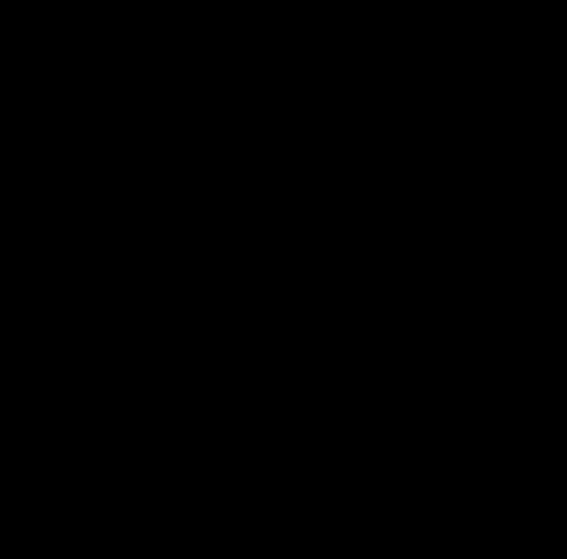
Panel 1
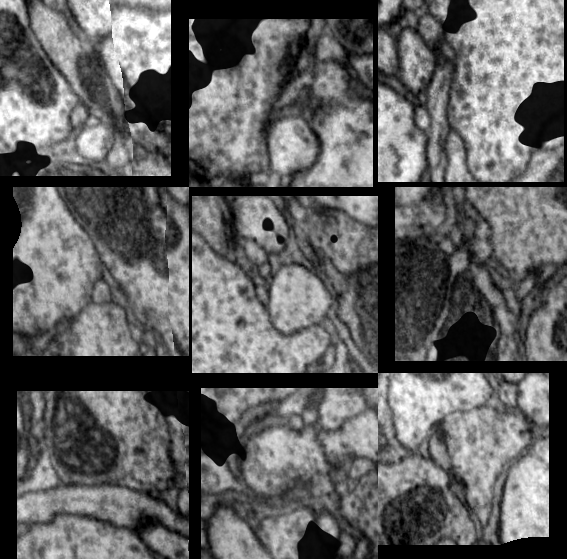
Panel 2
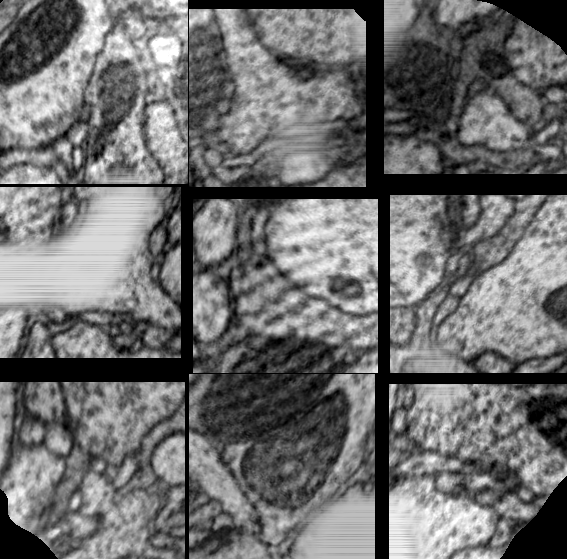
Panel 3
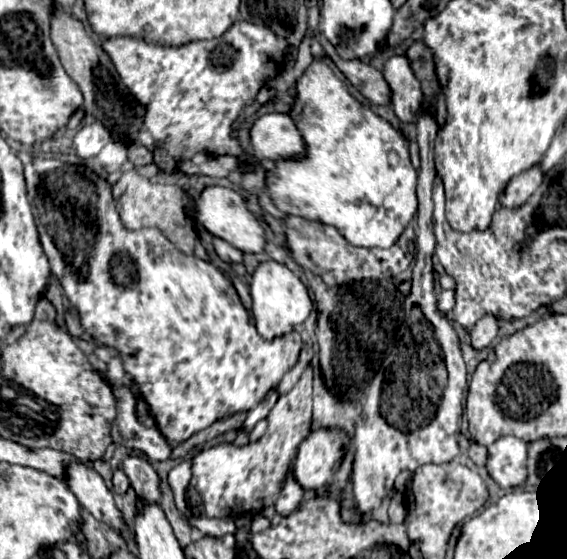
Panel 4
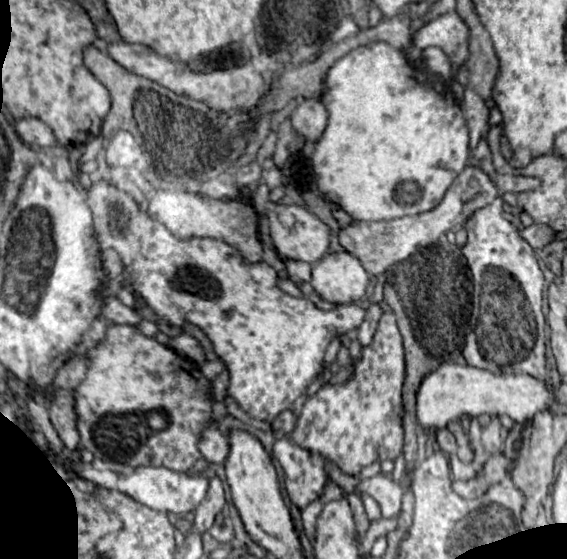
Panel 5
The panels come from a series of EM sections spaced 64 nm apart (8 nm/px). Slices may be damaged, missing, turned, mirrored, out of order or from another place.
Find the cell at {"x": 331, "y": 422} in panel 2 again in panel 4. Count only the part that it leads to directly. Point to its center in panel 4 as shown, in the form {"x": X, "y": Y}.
{"x": 240, "y": 482}

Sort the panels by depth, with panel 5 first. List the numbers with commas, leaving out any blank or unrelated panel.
5, 3, 4, 2

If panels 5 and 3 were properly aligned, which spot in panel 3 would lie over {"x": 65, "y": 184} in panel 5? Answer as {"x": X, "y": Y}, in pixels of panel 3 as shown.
{"x": 104, "y": 15}

